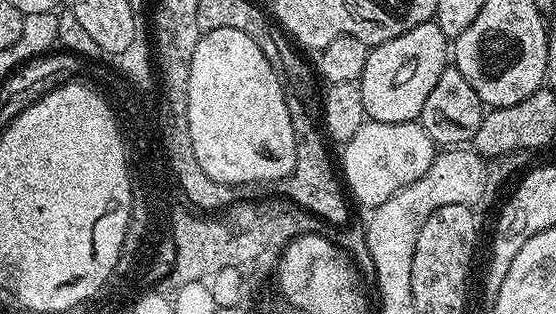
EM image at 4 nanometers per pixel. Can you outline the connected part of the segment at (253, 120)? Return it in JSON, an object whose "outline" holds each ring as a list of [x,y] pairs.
{"outline":[[[216,28],[203,34],[196,44],[196,52],[192,52],[192,72],[188,76],[186,123],[192,136],[192,152],[196,152],[200,168],[204,168],[214,182],[242,188],[245,182],[277,183],[294,172],[296,140],[280,80],[276,80],[272,64],[268,64],[264,52],[256,48],[252,36],[236,32],[236,28]]]}

